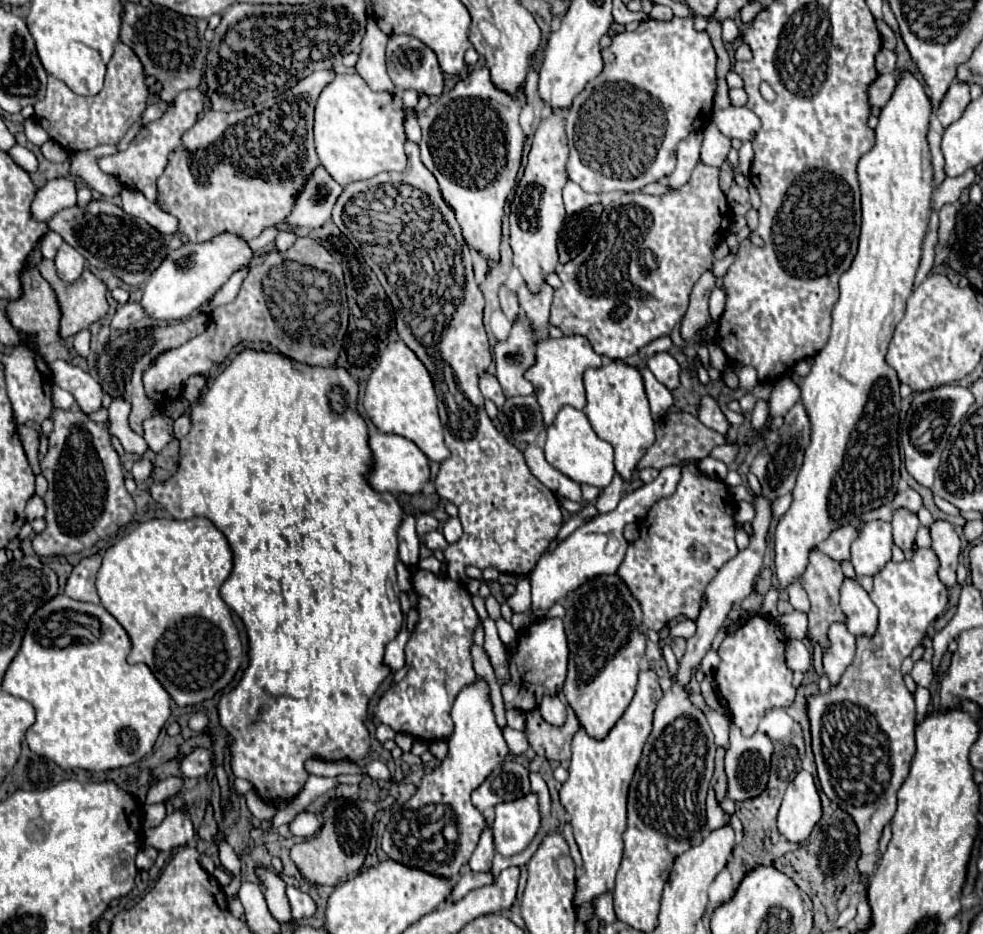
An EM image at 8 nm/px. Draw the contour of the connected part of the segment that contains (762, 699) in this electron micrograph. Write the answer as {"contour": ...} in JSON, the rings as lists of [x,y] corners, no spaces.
{"contour":[[[753,615],[735,633],[727,635],[717,649],[721,663],[715,671],[715,683],[731,721],[745,737],[757,731],[769,709],[789,707],[795,699],[793,671],[785,663],[785,643],[787,637],[775,619]]]}

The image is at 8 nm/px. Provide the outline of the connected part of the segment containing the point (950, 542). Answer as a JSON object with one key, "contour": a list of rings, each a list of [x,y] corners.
{"contour":[[[945,519],[933,521],[933,525],[929,529],[931,529],[931,537],[933,537],[933,551],[939,555],[939,561],[941,561],[939,579],[951,589],[957,583],[955,569],[957,569],[957,559],[961,553],[959,535],[957,535],[955,527]]]}

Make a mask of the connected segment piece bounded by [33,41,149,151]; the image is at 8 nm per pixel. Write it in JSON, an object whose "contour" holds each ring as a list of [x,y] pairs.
{"contour":[[[117,41],[113,57],[107,65],[105,87],[97,95],[93,97],[75,95],[57,77],[49,77],[45,99],[33,105],[35,121],[47,131],[47,135],[53,141],[57,141],[67,151],[85,151],[85,149],[93,149],[99,145],[117,147],[119,141],[125,137],[125,133],[139,119],[141,111],[145,109],[147,95],[149,95],[149,89],[145,85],[141,61],[127,45]]]}

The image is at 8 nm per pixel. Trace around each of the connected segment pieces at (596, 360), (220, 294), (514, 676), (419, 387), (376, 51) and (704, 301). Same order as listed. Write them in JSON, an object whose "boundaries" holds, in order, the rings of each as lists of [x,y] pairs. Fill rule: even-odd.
{"boundaries":[[[[581,335],[547,339],[537,343],[537,359],[529,371],[525,371],[525,379],[535,387],[535,397],[541,405],[541,415],[545,427],[553,423],[559,409],[563,405],[573,405],[575,409],[585,407],[585,387],[583,387],[583,371],[589,367],[601,367],[601,357],[591,349],[589,341]]],[[[241,269],[241,271],[237,271],[217,293],[215,293],[215,297],[213,297],[213,301],[211,301],[211,305],[207,307],[207,313],[213,309],[213,307],[217,307],[217,305],[225,305],[225,303],[231,303],[233,299],[235,299],[235,295],[237,295],[237,291],[239,291],[239,287],[241,287],[241,281],[243,281],[243,277],[247,275],[247,269]]],[[[545,619],[529,625],[527,633],[519,637],[519,643],[509,653],[509,683],[501,687],[505,709],[531,711],[539,707],[543,695],[555,695],[567,675],[567,657],[569,649],[565,645],[565,631],[561,619]]],[[[393,341],[380,352],[379,363],[367,381],[363,405],[369,419],[381,433],[395,433],[411,439],[429,461],[443,461],[449,457],[449,449],[443,443],[443,427],[437,415],[433,379],[403,341]]],[[[375,21],[367,23],[367,33],[361,41],[361,51],[357,59],[357,73],[369,83],[373,91],[393,91],[395,85],[391,83],[385,71],[385,45],[387,35],[377,27]]],[[[705,271],[701,275],[701,279],[695,283],[693,287],[693,293],[691,293],[691,303],[689,303],[689,309],[683,317],[683,323],[681,323],[681,335],[683,339],[693,339],[697,337],[697,331],[701,327],[707,327],[711,323],[711,315],[709,315],[709,297],[711,297],[711,291],[715,289],[715,275],[713,271]]]]}

